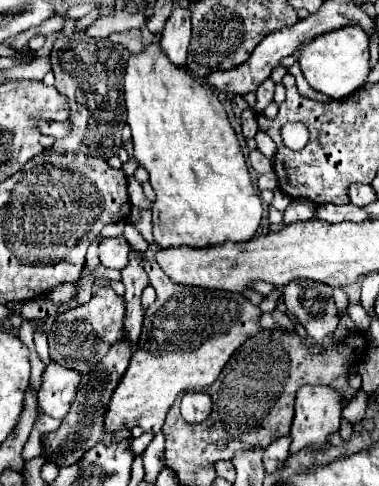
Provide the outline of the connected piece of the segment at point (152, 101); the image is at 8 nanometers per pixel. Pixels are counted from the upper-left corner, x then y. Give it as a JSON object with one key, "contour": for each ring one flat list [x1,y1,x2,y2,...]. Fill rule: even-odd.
{"contour":[[150,44,144,48,142,54,138,56,132,56,128,60,128,66,126,66,126,76,124,76,124,100,126,100,126,112,128,112,128,126,132,128,132,142,134,142,134,158,140,162,142,168,148,170,150,174,150,184,154,186,156,190,156,200,154,200,154,206,152,206,152,224,154,224,154,240,156,244,160,246,182,246,182,244,188,244,188,246,194,246,194,248,210,248,214,244,220,244,220,242,246,242,250,238,256,236,258,228,260,228,260,222,262,222,262,202,252,186,252,180,250,180,250,172,248,172,248,166,246,166,246,160,244,160,244,154,240,150,240,142,236,138,236,132,228,120,228,114,222,106,222,102,218,100,218,96,214,94,214,90,206,88,202,82,194,80,188,76,188,72,184,72,182,68,174,66,162,52,160,52,160,46,158,44]]}

